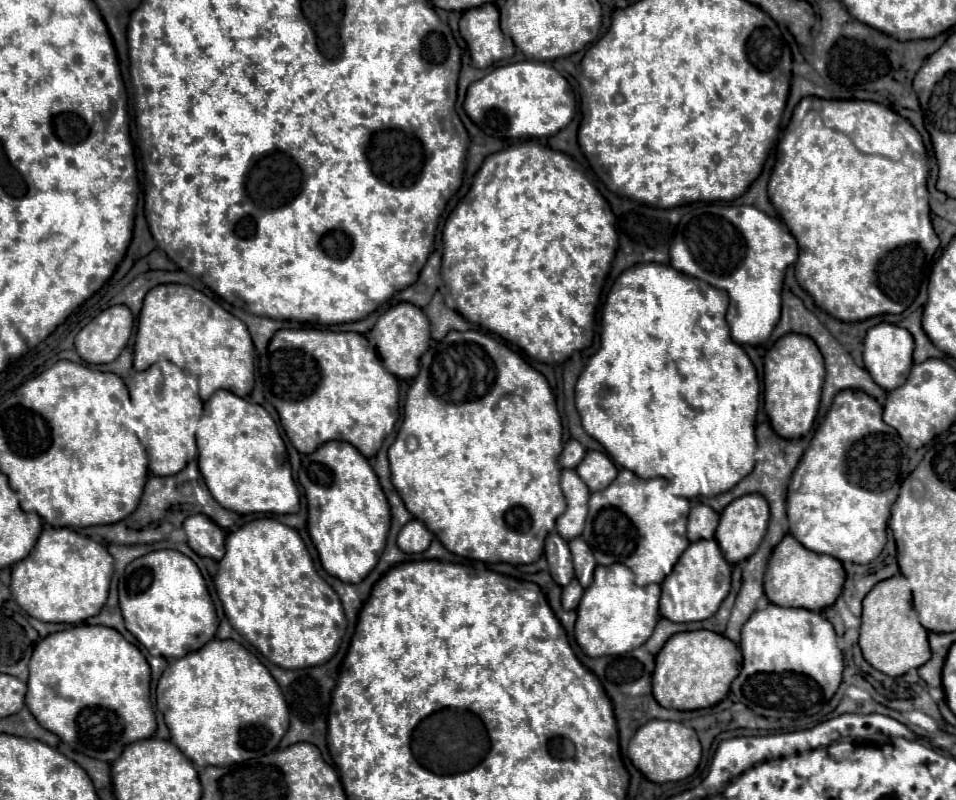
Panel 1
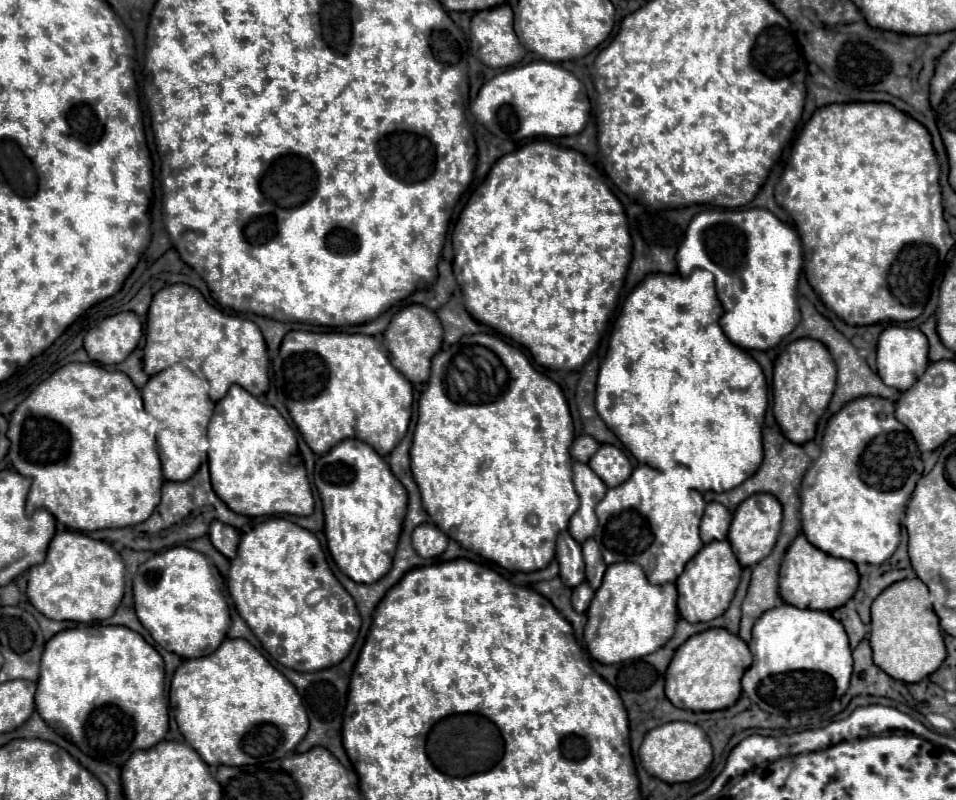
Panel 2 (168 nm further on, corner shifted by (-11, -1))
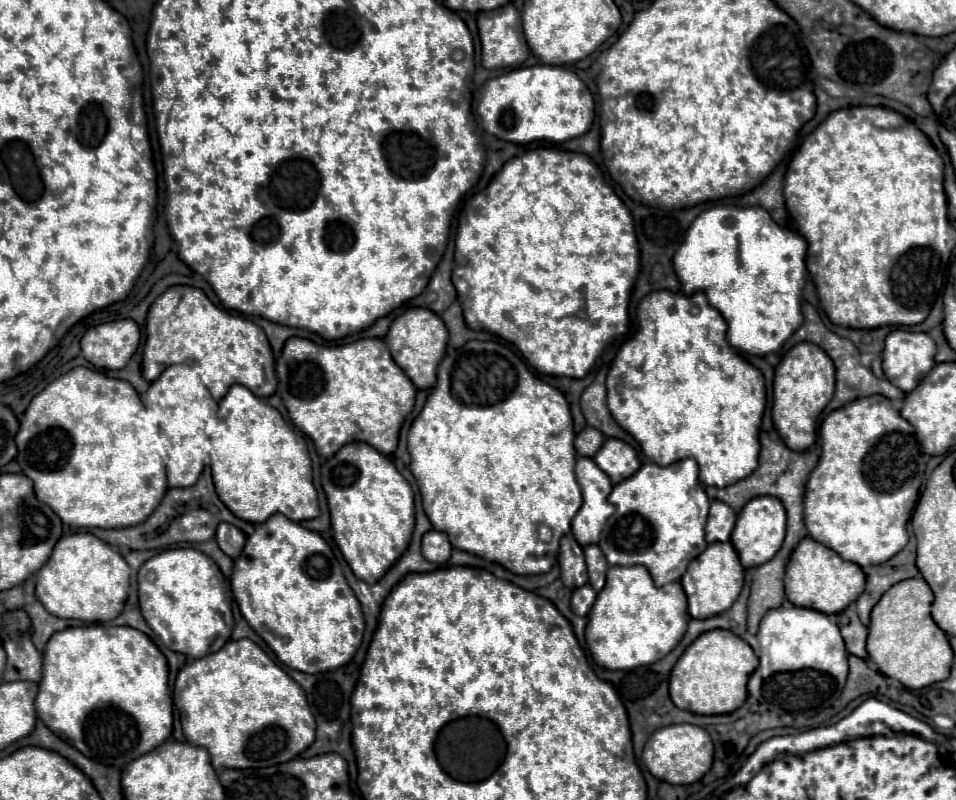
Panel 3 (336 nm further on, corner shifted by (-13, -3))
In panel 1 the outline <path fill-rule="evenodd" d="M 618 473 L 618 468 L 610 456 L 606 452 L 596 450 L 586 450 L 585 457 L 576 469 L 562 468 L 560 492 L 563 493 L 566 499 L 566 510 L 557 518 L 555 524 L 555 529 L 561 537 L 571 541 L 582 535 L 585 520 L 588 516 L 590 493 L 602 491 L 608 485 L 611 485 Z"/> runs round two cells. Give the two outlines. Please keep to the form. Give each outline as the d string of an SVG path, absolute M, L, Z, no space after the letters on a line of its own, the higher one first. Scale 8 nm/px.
M586 450L585 457L574 471L587 485L590 493L602 491L616 479L616 464L606 452Z
M562 468L560 492L566 499L566 510L557 518L555 529L567 541L582 535L588 516L590 491L573 469Z

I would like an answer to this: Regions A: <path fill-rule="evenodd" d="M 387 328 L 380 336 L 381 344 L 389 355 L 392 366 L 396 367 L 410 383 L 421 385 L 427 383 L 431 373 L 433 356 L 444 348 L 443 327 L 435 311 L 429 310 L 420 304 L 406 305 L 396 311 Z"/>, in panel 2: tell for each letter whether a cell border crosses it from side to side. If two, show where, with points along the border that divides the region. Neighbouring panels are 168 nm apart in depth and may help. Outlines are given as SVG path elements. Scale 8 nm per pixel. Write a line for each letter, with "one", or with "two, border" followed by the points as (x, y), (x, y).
A: one

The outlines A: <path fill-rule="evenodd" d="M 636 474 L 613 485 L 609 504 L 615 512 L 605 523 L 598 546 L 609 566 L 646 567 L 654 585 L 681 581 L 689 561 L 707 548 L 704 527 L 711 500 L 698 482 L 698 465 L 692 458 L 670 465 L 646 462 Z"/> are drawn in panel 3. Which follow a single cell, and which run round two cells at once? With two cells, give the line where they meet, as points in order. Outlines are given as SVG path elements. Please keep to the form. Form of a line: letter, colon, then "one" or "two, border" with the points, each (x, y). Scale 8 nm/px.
A: one

